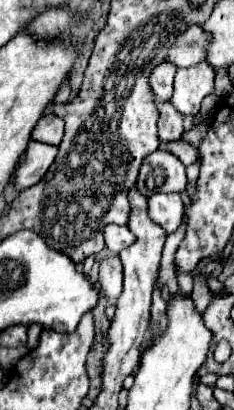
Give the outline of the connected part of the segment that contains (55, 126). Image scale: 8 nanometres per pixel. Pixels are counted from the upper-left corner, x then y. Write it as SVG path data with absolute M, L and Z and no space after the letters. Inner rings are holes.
M44 115L32 131L34 141L42 141L50 145L60 145L62 135L64 135L64 121L58 115Z

